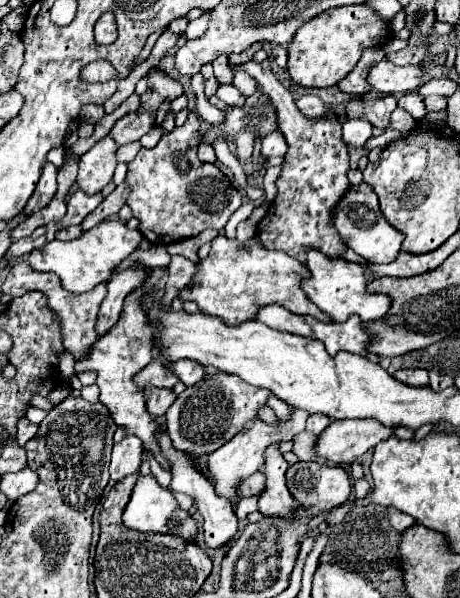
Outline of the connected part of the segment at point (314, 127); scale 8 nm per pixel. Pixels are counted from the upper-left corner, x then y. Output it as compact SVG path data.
M254 60L237 66L230 66L233 71L244 70L248 72L262 90L270 96L276 112L278 112L278 126L280 132L286 138L288 152L282 162L280 178L276 180L278 194L274 202L270 204L266 218L258 224L258 240L266 248L282 250L288 256L306 262L304 248L314 246L328 254L330 258L336 258L344 252L344 242L338 236L334 228L330 228L330 210L336 206L336 202L342 198L342 194L348 190L350 182L346 178L348 172L348 150L342 142L342 124L338 120L338 114L332 106L328 106L326 118L310 120L306 118L292 94L276 80L270 68L262 68Z

